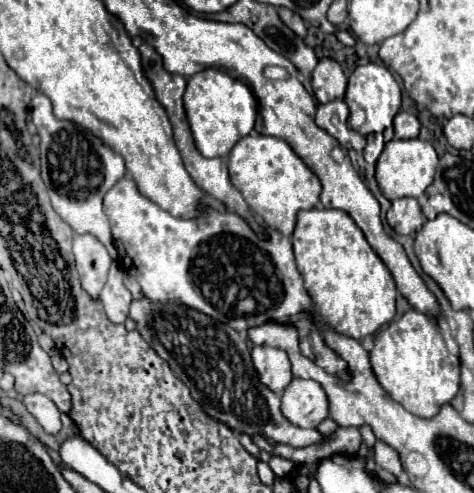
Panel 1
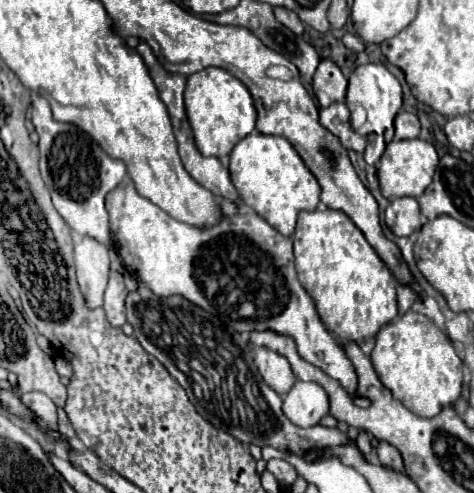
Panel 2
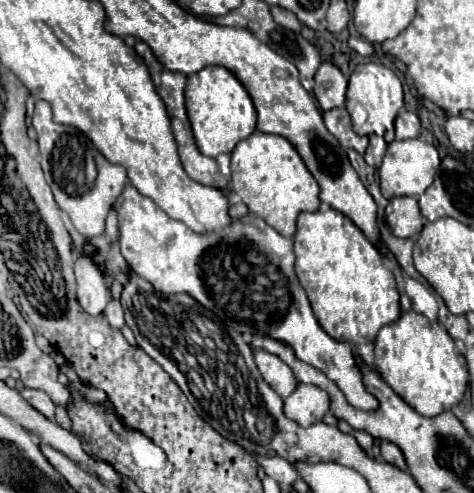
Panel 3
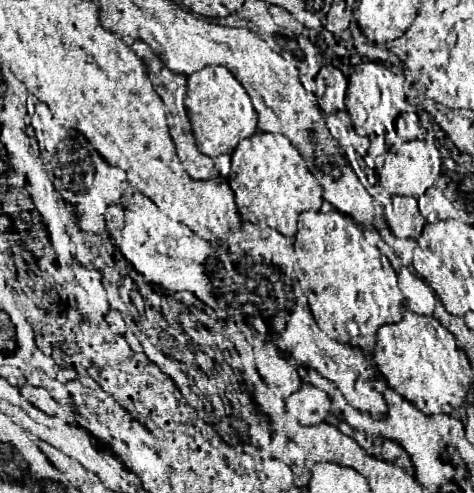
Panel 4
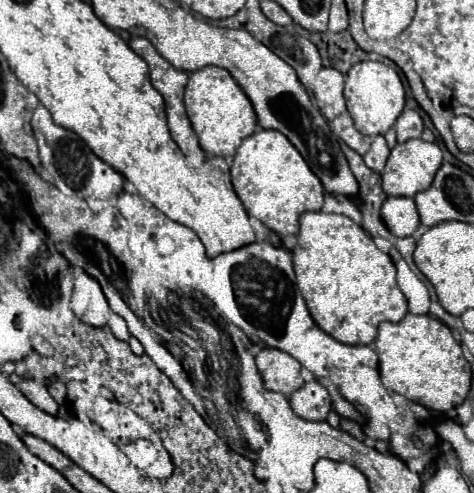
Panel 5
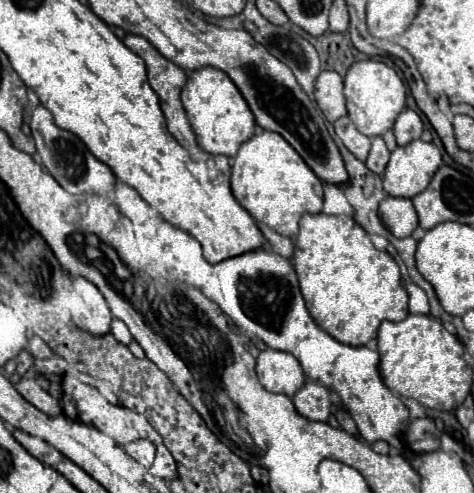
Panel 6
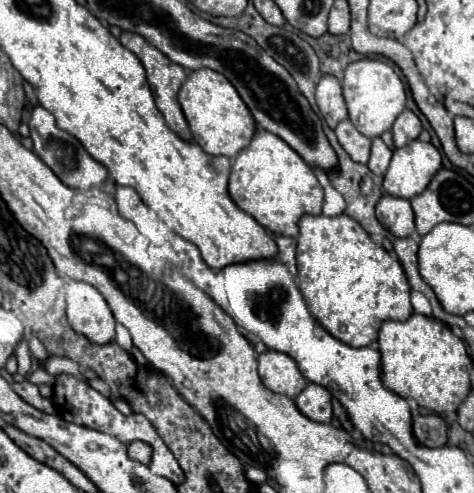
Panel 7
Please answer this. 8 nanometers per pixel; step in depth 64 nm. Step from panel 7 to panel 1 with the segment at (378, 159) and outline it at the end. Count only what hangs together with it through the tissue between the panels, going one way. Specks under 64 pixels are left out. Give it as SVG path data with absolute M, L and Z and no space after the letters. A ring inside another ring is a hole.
M370 134L370 136L368 136L368 144L366 144L366 148L364 148L364 160L366 160L368 164L376 164L378 156L382 154L382 150L384 150L384 140L382 140L382 136Z

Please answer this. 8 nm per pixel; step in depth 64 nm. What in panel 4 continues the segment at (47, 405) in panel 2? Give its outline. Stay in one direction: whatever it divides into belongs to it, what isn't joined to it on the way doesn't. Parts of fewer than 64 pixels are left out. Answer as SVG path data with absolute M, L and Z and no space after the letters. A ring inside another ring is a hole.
M24 384L24 386L20 386L20 392L32 406L40 408L42 412L46 412L46 414L54 414L56 412L56 402L52 400L52 396L48 394L46 388Z

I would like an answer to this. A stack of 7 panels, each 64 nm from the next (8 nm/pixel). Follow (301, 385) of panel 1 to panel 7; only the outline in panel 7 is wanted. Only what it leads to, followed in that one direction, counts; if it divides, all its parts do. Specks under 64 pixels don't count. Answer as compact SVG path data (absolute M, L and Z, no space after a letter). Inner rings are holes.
M308 384L298 398L294 400L298 410L308 416L314 422L324 422L328 424L332 420L332 402L330 402L330 392L324 386L318 384Z

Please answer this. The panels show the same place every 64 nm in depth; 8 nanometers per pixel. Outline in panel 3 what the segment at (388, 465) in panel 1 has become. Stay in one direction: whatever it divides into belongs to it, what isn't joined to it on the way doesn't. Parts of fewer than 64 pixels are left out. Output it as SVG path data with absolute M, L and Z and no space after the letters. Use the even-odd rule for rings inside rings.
M382 442L382 446L380 446L380 450L382 450L382 458L388 462L388 464L394 464L394 466L398 466L400 470L404 470L406 468L406 464L404 464L404 456L402 456L402 452L400 452L400 448L396 446L396 444L392 444L392 442Z

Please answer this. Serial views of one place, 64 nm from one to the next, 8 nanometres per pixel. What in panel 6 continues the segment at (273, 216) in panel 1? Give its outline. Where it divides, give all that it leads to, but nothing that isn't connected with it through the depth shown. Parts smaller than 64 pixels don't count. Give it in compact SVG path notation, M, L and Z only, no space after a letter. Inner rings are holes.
M262 130L238 150L232 164L232 194L256 222L262 222L282 236L294 238L304 212L322 212L322 180L308 168L300 154L276 132Z

